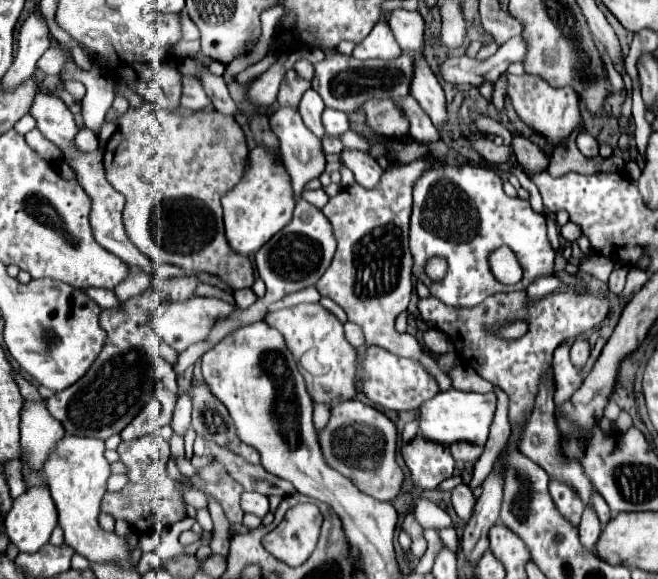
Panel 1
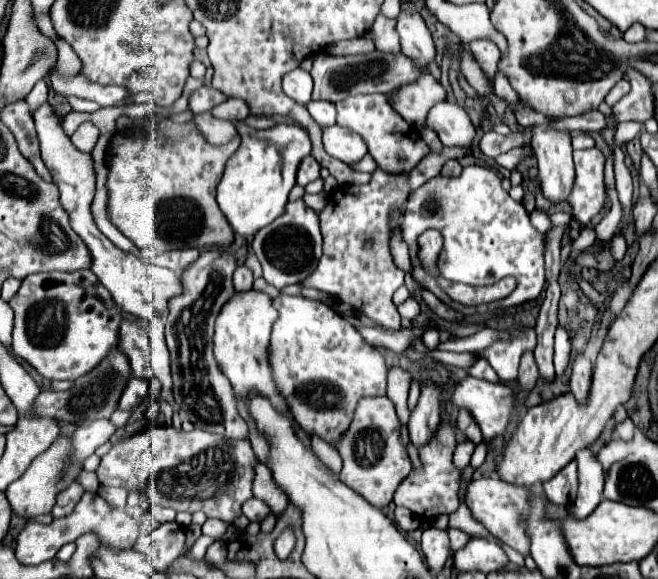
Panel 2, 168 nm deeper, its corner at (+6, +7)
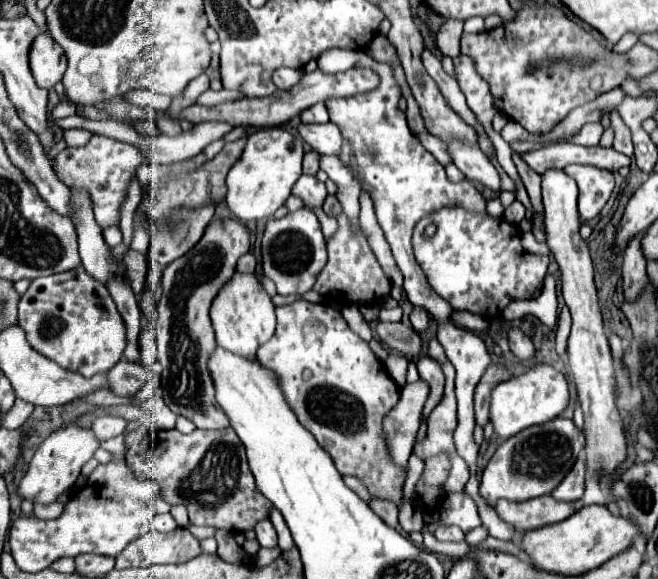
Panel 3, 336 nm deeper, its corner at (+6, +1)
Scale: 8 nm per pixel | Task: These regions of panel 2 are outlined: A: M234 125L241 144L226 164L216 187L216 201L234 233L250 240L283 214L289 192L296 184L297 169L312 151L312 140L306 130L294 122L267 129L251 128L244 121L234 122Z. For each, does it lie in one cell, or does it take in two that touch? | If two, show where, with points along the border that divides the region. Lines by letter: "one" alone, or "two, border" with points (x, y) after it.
A: one

